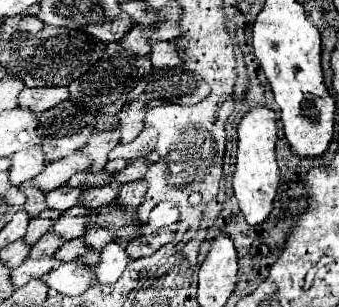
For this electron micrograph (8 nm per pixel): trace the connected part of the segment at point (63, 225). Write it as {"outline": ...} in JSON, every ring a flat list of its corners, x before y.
{"outline":[[75,205,67,209,55,223,55,233,59,233,67,241,83,237,87,231,87,215,89,215,89,209,83,205]]}

